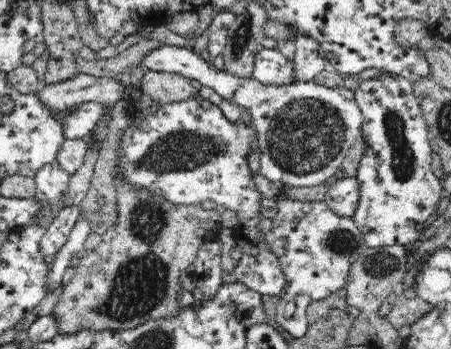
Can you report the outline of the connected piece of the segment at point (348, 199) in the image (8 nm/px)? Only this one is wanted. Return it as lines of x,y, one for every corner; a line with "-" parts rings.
356,177
342,178
329,186
323,200
335,214
349,218
354,215
359,193
359,182

